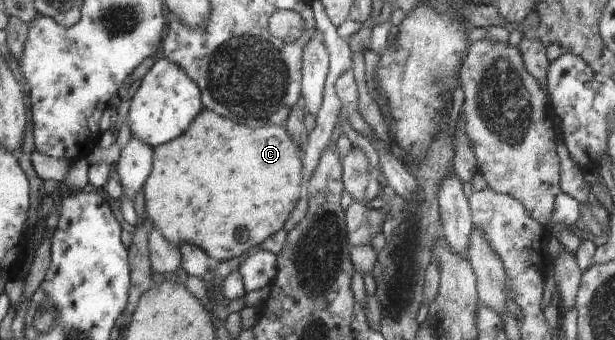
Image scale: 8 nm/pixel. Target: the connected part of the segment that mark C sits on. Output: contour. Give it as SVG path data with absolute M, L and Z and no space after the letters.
M206 110L185 134L153 150L152 171L143 188L147 216L169 242L198 246L214 263L242 258L266 238L287 228L295 208L299 208L299 200L308 191L299 148L285 126L250 127Z

